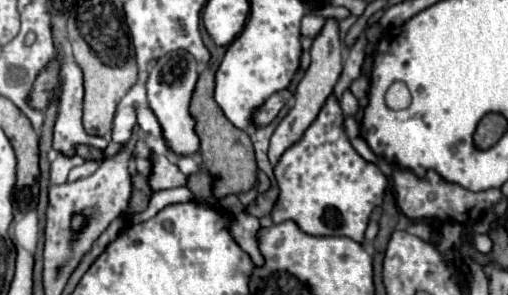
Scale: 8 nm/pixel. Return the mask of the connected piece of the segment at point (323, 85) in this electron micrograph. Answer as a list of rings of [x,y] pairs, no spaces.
[[[327,19],[321,35],[313,41],[313,47],[311,47],[311,65],[309,69],[305,71],[305,77],[301,79],[301,83],[297,85],[297,91],[295,91],[295,105],[293,109],[287,113],[287,117],[281,121],[281,125],[275,129],[273,137],[270,139],[268,158],[270,163],[278,163],[279,157],[285,152],[285,149],[289,145],[293,145],[295,139],[301,139],[303,131],[315,121],[317,113],[321,111],[325,99],[331,95],[339,75],[341,75],[341,69],[343,69],[343,45],[339,41],[339,29],[337,29],[337,21],[335,19]]]

